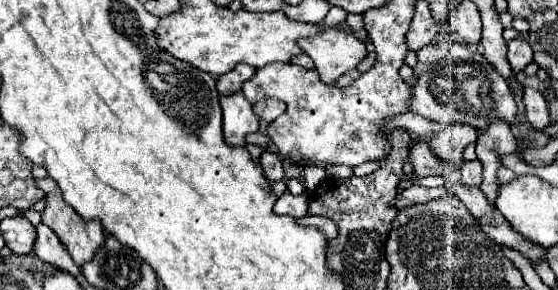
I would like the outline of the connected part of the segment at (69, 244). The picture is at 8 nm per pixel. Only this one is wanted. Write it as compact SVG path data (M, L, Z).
M46 176L42 180L36 180L36 186L42 188L44 194L46 194L46 198L44 198L46 200L46 208L42 212L42 222L56 232L56 236L60 238L60 242L68 248L72 260L78 266L82 266L84 262L88 262L88 258L92 256L92 252L98 250L98 246L102 246L102 242L104 242L104 232L102 232L100 220L84 220L84 218L80 218L78 212L70 204L64 202L58 184L50 176Z

